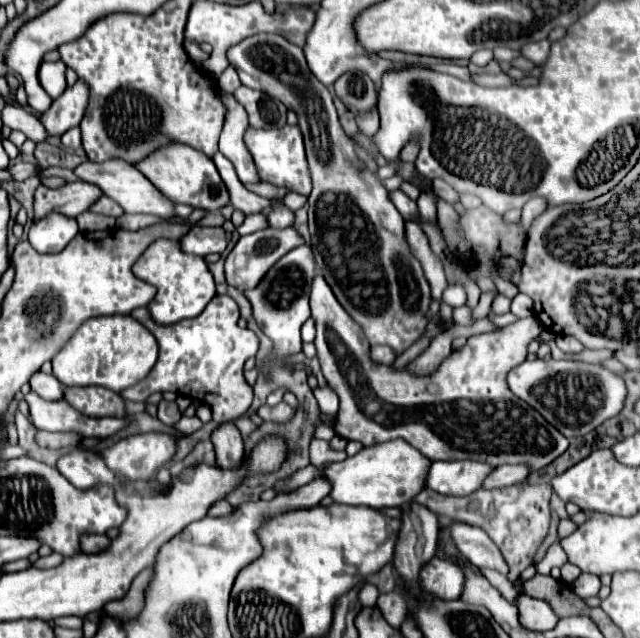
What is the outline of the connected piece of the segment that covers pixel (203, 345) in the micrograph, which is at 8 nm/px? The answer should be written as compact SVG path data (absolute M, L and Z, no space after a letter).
M216 295L196 319L178 321L178 325L168 327L154 325L154 321L150 321L146 307L134 309L130 315L156 337L160 357L152 371L148 373L148 381L142 379L120 393L124 399L128 401L147 399L147 404L158 404L163 399L161 393L164 391L174 391L178 395L191 393L198 401L206 401L206 395L210 395L208 407L212 409L216 423L228 423L246 413L246 409L252 403L252 387L246 383L242 367L246 359L256 355L258 337L250 329L238 327L240 313L238 305L230 295Z

